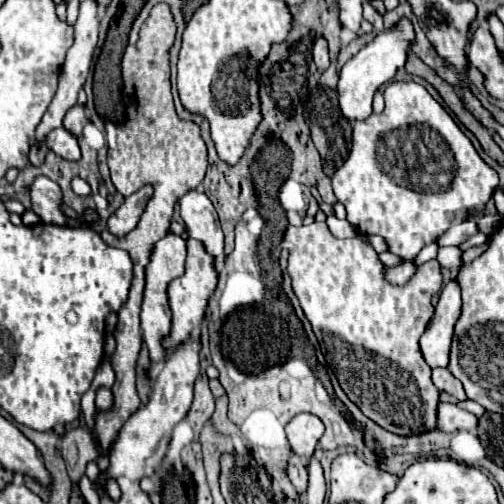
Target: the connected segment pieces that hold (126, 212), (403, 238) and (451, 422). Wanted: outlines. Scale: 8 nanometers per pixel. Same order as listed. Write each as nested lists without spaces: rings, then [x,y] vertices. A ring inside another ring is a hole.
[[[144,186],[138,192],[134,192],[132,196],[128,196],[124,200],[124,204],[108,218],[108,230],[118,238],[132,232],[136,228],[140,214],[144,212],[144,206],[146,206],[150,196],[152,196],[150,186]]]
[[[390,82],[384,90],[384,98],[386,98],[386,108],[380,114],[370,114],[366,120],[360,122],[352,122],[352,148],[350,148],[350,156],[346,158],[346,162],[336,170],[336,174],[332,176],[332,188],[334,194],[338,198],[338,202],[342,202],[346,206],[346,220],[360,232],[360,234],[378,234],[386,240],[386,246],[392,254],[402,258],[402,264],[398,266],[384,266],[384,278],[396,286],[406,284],[418,270],[418,266],[414,264],[418,252],[426,246],[436,242],[436,238],[440,234],[444,234],[444,230],[448,230],[448,226],[462,222],[466,218],[470,218],[472,214],[482,214],[486,202],[490,200],[492,192],[498,188],[498,174],[478,156],[478,152],[474,150],[472,142],[466,138],[466,134],[458,128],[458,124],[452,120],[452,116],[426,92],[424,86],[416,84],[416,82]]]
[[[438,404],[438,428],[442,432],[454,432],[454,430],[468,430],[476,432],[476,422],[478,418],[456,404]]]

